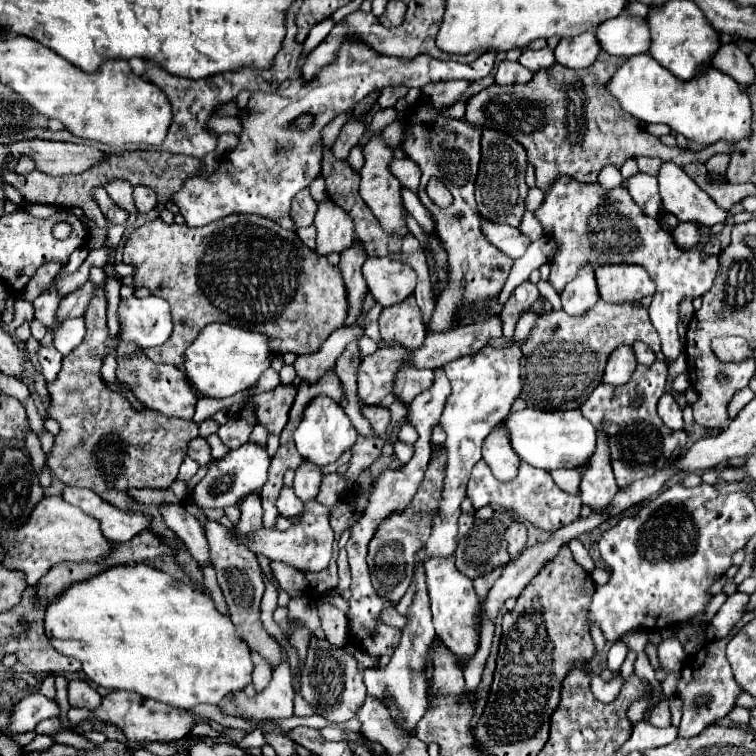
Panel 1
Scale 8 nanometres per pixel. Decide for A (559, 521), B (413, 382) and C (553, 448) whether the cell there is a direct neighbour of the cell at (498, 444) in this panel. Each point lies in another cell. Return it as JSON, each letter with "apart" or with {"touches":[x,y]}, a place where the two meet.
{"A":{"touches":[498,477]},"B":"apart","C":{"touches":[509,442]}}

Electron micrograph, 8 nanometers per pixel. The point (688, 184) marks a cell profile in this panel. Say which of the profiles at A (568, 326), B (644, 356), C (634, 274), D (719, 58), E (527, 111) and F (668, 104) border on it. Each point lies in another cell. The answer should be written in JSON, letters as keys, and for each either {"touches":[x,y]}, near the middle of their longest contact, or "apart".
{"A":"apart","B":"apart","C":"apart","D":"apart","E":{"touches":[673,163]},"F":"apart"}

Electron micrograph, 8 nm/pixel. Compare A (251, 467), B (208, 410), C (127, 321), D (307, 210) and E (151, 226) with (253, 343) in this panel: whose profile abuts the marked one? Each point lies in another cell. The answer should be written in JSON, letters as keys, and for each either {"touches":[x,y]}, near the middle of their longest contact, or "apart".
{"A":"apart","B":{"touches":[227,396]},"C":"apart","D":"apart","E":{"touches":[231,325]}}

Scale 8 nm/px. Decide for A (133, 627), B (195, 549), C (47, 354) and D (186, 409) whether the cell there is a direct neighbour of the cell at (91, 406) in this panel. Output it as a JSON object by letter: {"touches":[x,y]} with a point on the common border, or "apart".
{"A":{"touches":[194,585]},"B":{"touches":[179,537]},"C":{"touches":[59,371]},"D":{"touches":[166,415]}}

